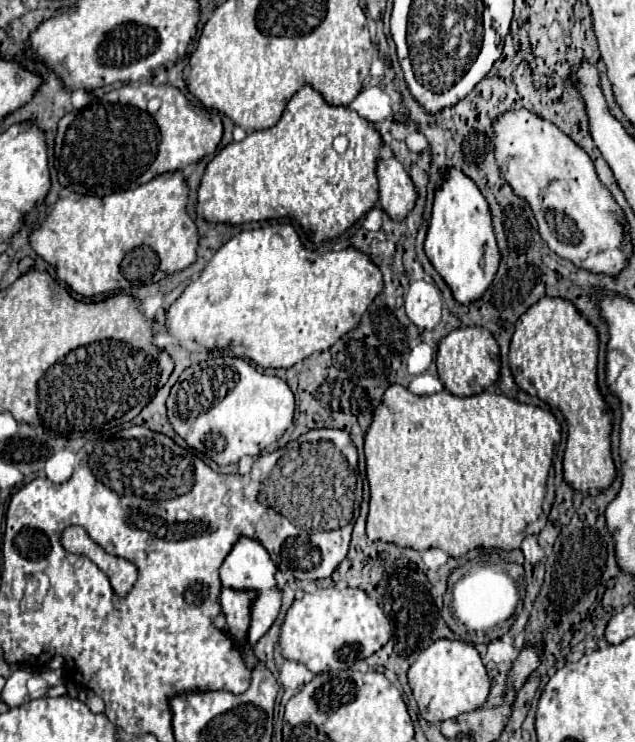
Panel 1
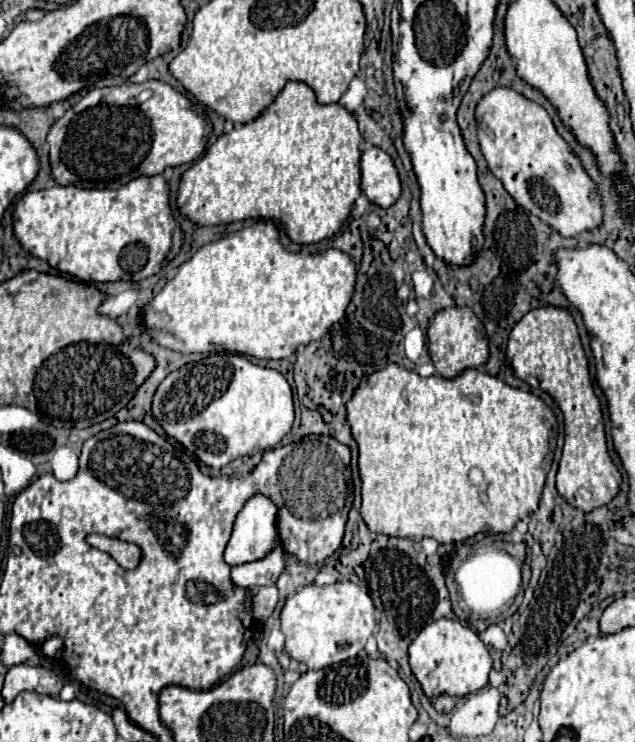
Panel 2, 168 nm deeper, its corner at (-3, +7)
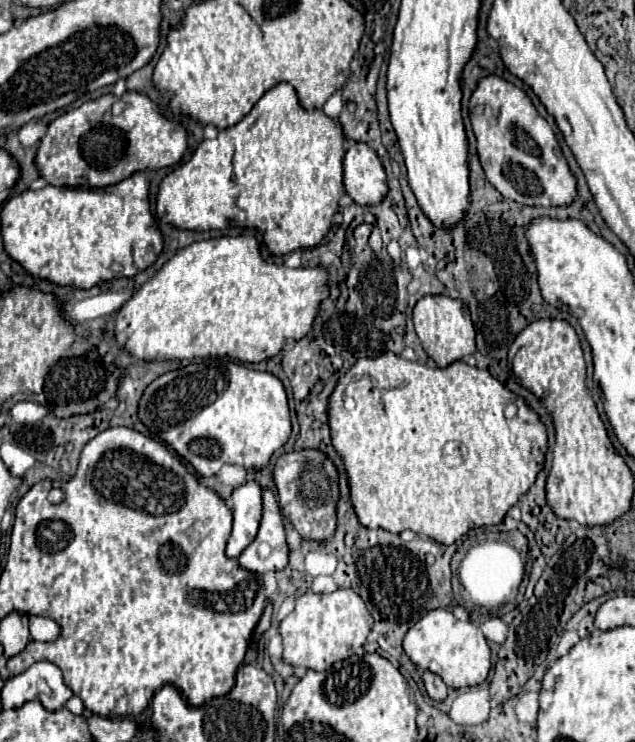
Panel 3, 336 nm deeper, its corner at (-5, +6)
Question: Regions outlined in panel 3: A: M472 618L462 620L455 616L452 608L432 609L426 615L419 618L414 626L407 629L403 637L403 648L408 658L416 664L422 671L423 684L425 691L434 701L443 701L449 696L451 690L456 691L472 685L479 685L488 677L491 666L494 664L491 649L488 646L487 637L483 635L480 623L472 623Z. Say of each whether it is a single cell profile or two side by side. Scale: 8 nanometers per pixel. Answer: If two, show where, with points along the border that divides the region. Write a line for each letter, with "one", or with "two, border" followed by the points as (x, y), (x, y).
A: two, border (422, 672), (425, 669), (431, 670), (451, 689)

